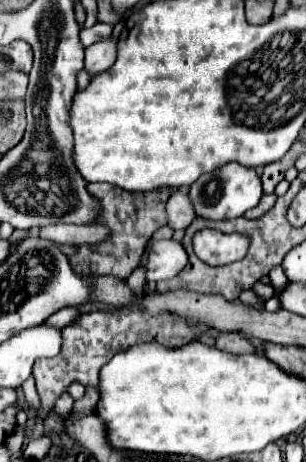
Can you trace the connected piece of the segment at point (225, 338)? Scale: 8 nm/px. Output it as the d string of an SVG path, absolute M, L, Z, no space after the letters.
M237 332L221 334L221 336L217 338L217 348L225 350L225 352L243 352L243 354L253 354L253 352L257 352L255 346L251 344L251 340L243 338L243 336L237 334Z

